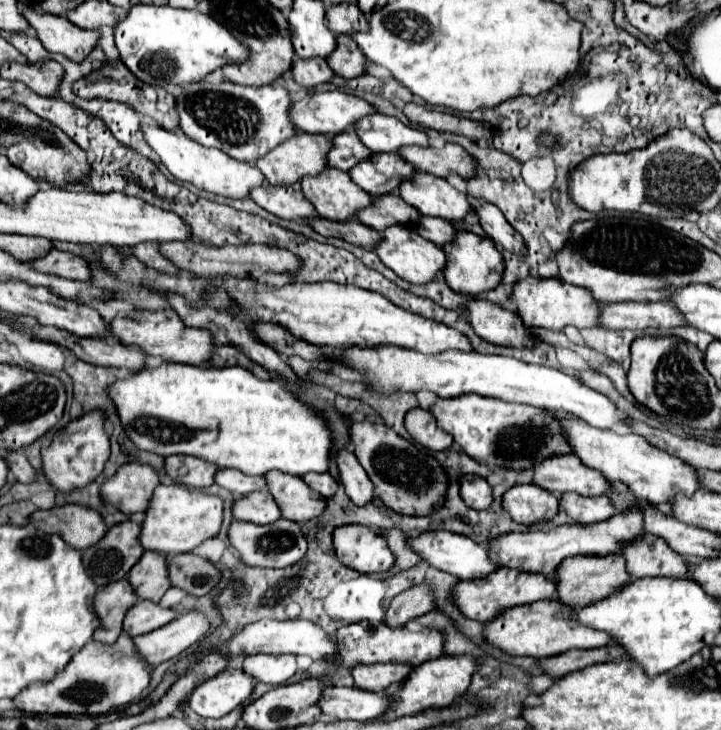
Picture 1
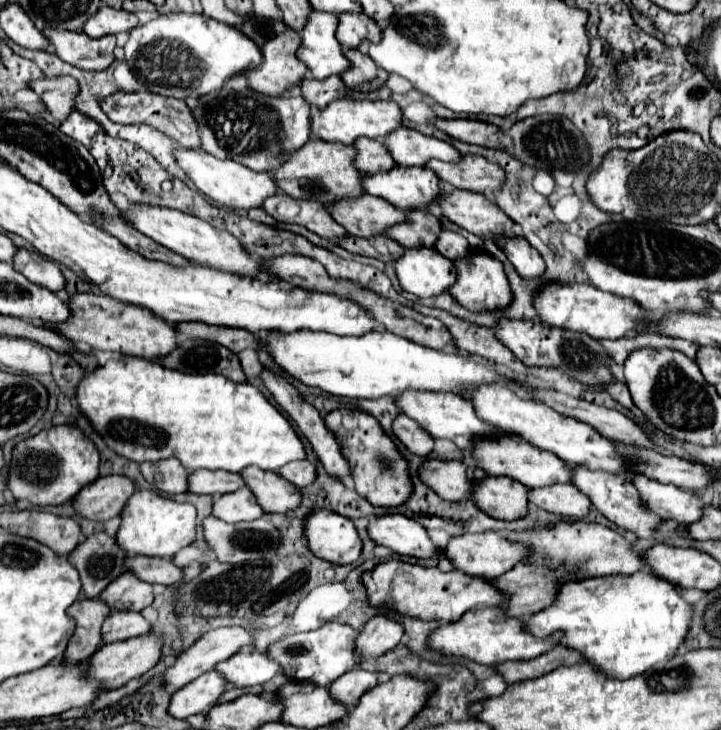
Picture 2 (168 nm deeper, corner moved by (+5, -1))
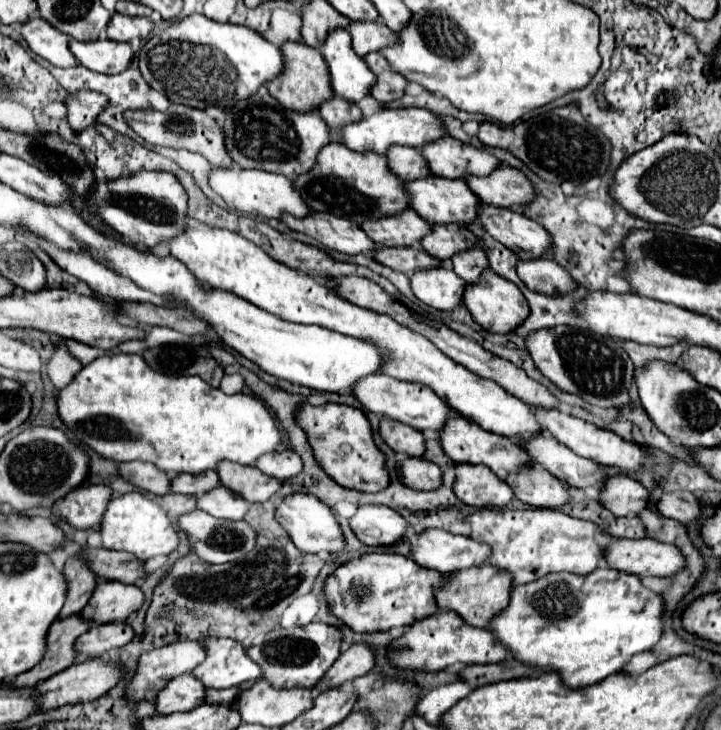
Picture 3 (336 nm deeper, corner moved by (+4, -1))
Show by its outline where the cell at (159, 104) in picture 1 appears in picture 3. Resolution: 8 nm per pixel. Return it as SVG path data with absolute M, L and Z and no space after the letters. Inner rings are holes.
M171 104L167 108L167 112L157 112L157 110L127 112L125 118L127 118L129 126L133 126L133 130L149 144L199 152L201 156L205 156L211 162L213 168L233 166L231 156L227 154L227 148L223 146L223 128L217 124L217 120L209 118L203 110L189 108L183 104Z

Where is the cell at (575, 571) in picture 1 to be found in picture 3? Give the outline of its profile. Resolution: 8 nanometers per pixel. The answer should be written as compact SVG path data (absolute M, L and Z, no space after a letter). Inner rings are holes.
M491 564L447 574L443 578L443 584L435 590L439 610L453 610L465 622L477 628L489 626L489 620L509 604L509 594L511 594L511 576L505 570L499 570Z

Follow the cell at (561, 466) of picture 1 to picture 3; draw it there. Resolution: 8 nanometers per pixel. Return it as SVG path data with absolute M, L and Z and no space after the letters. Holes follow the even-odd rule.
M451 416L451 422L443 426L439 434L439 444L443 452L453 460L453 462L467 462L467 464L485 464L491 468L499 478L503 478L503 472L517 472L529 458L527 454L509 438L503 438L499 434L483 430L479 424L469 422L463 416Z

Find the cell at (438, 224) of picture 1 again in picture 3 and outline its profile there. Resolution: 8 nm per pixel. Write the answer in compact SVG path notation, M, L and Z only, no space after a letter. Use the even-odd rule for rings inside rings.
M475 248L455 254L455 258L451 258L451 262L453 262L455 274L459 274L467 284L475 284L479 280L479 276L491 268L485 252L475 250Z

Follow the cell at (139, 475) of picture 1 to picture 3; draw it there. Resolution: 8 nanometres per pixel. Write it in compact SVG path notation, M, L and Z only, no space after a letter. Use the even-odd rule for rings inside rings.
M81 484L53 506L53 514L79 530L97 530L111 500L111 488L103 484Z

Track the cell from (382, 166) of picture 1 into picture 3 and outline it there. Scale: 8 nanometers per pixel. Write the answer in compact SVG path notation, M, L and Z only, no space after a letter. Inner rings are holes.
M429 176L415 182L407 182L407 190L411 192L411 208L431 224L473 224L479 212L479 198L465 184L465 180L449 180L443 176Z

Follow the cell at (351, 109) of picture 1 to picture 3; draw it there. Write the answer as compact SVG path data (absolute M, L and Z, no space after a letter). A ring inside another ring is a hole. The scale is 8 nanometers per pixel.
M427 108L385 110L385 112L367 116L361 122L355 122L355 124L349 124L343 128L343 144L347 148L351 148L355 152L377 152L377 154L385 154L387 146L393 146L393 144L421 148L443 136L447 136L447 130L443 128L439 116Z

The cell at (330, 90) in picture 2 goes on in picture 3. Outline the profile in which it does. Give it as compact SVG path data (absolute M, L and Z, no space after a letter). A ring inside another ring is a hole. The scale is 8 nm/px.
M339 96L323 102L319 106L319 114L327 122L327 126L335 132L337 142L343 142L343 138L339 138L339 130L343 130L343 126L347 126L351 122L359 122L359 118L363 118L359 106L355 106L353 102L347 102Z

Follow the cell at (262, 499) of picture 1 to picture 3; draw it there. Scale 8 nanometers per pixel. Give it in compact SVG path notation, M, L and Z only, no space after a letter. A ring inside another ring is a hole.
M217 486L215 490L209 490L201 498L197 498L197 508L215 518L243 520L247 512L247 502L241 496L227 490L225 486Z

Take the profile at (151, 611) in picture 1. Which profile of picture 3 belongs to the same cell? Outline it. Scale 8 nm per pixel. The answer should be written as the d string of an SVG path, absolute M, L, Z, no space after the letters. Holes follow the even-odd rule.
M109 622L109 624L93 624L87 634L79 636L79 642L75 642L75 650L79 650L77 656L87 658L103 658L109 652L115 652L117 648L131 642L133 630L127 622Z

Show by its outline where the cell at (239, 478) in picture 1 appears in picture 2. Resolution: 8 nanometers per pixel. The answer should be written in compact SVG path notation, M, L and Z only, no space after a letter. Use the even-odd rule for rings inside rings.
M196 470L188 478L188 492L194 494L212 494L222 496L234 490L244 488L240 474L232 474L226 470Z

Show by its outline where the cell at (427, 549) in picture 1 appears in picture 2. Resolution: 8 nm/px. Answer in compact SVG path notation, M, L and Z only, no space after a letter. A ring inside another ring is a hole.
M388 514L370 522L368 534L376 540L376 544L386 546L400 556L448 560L444 548L438 548L432 542L426 528L404 514Z

